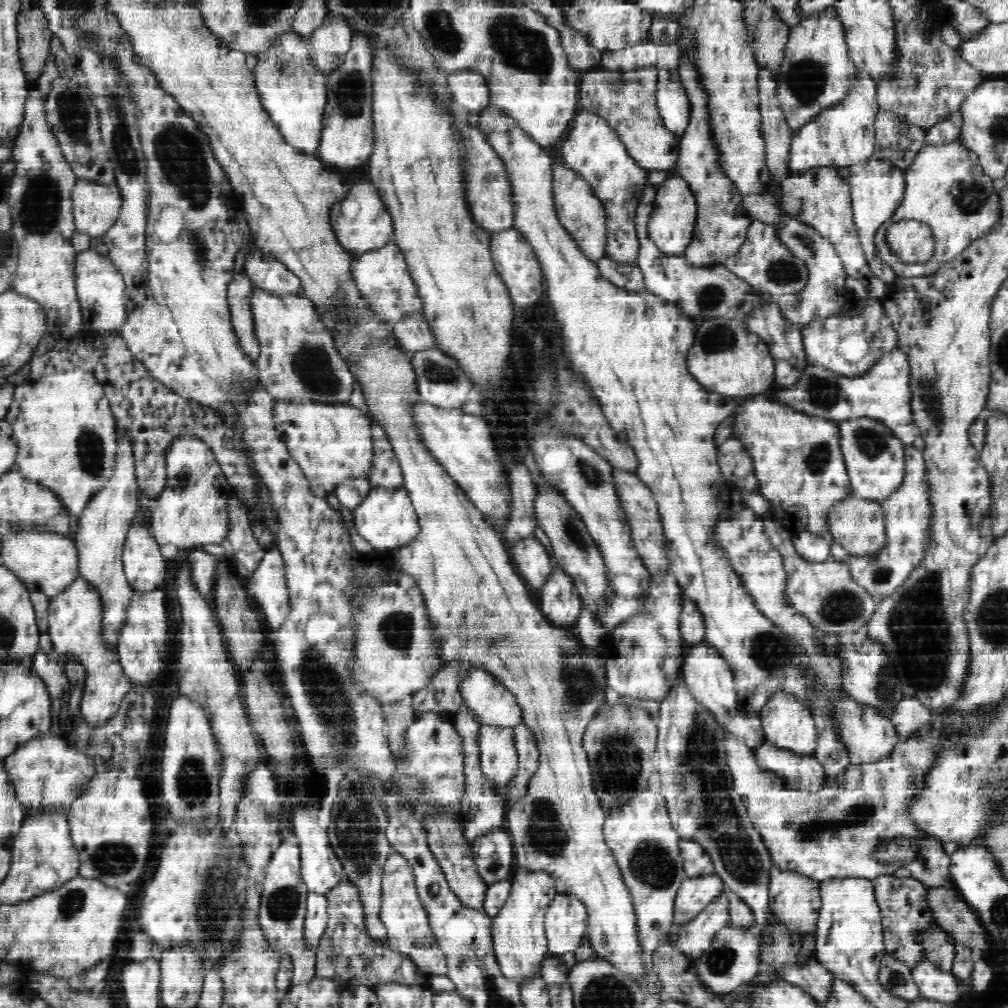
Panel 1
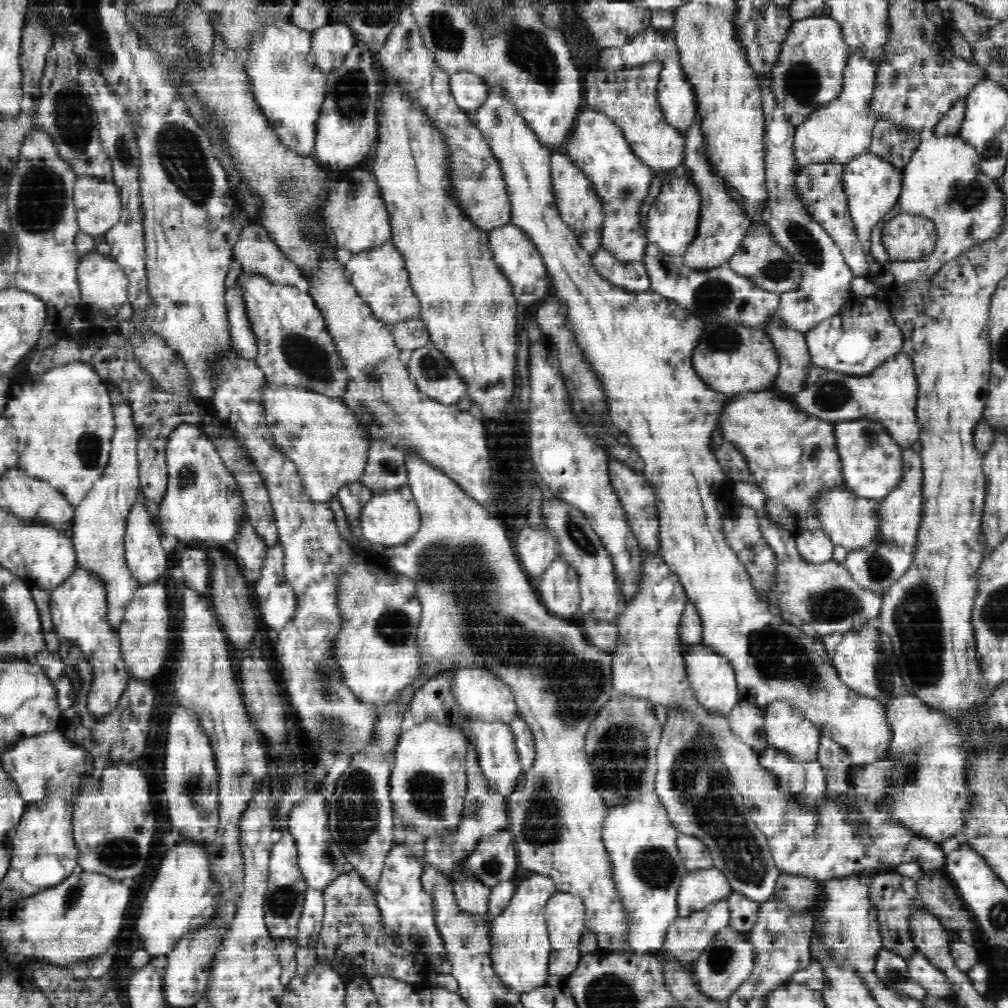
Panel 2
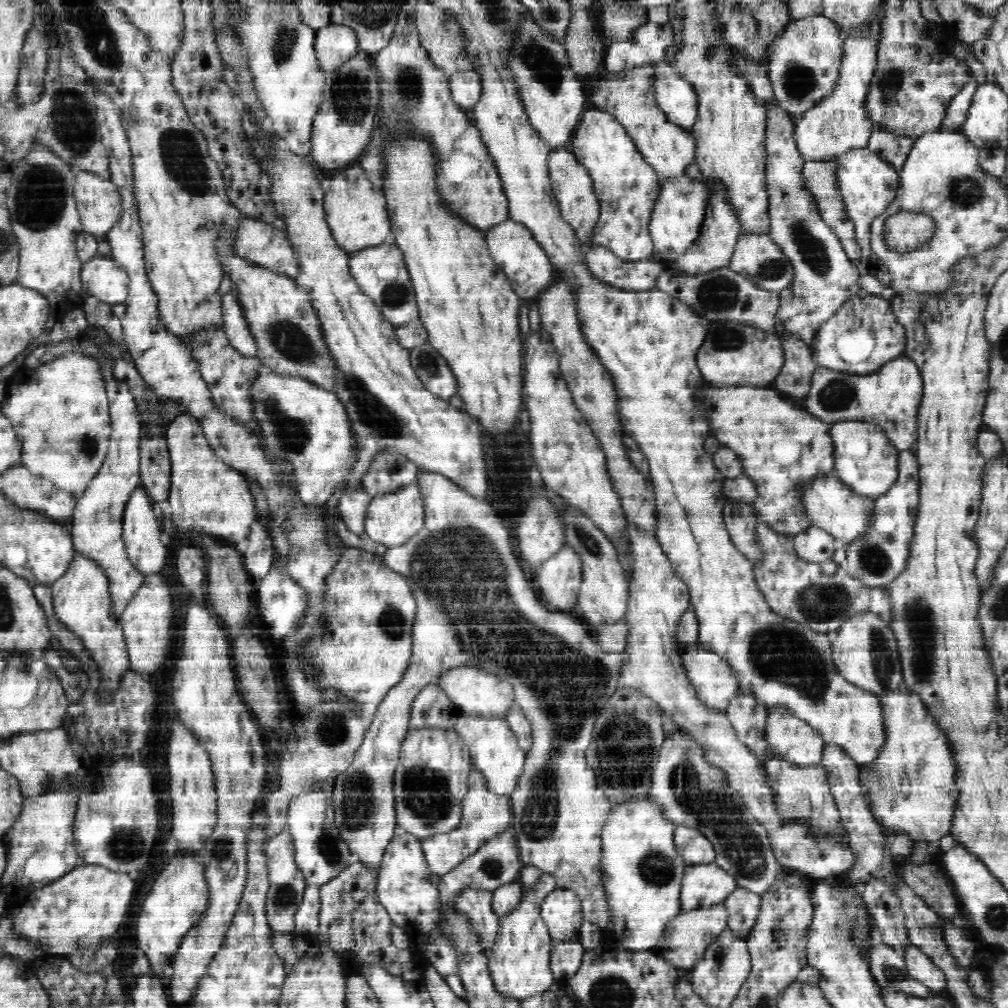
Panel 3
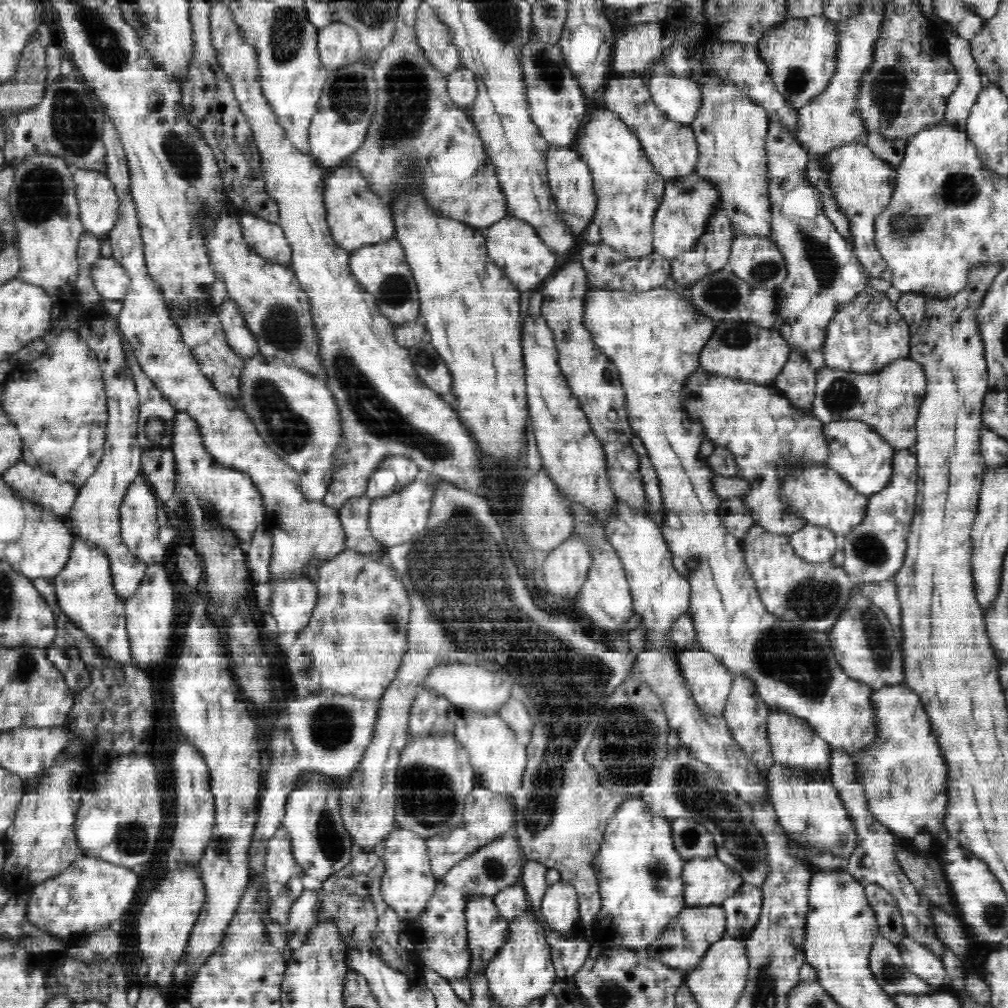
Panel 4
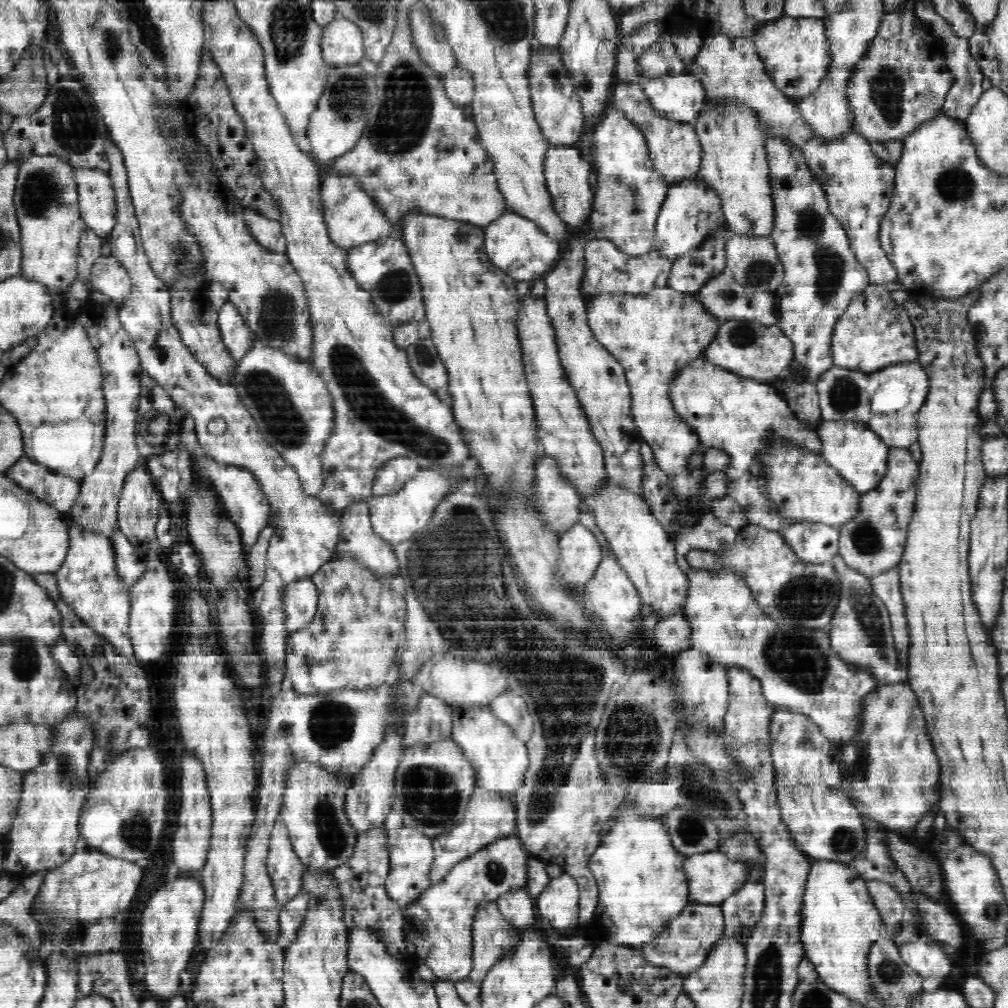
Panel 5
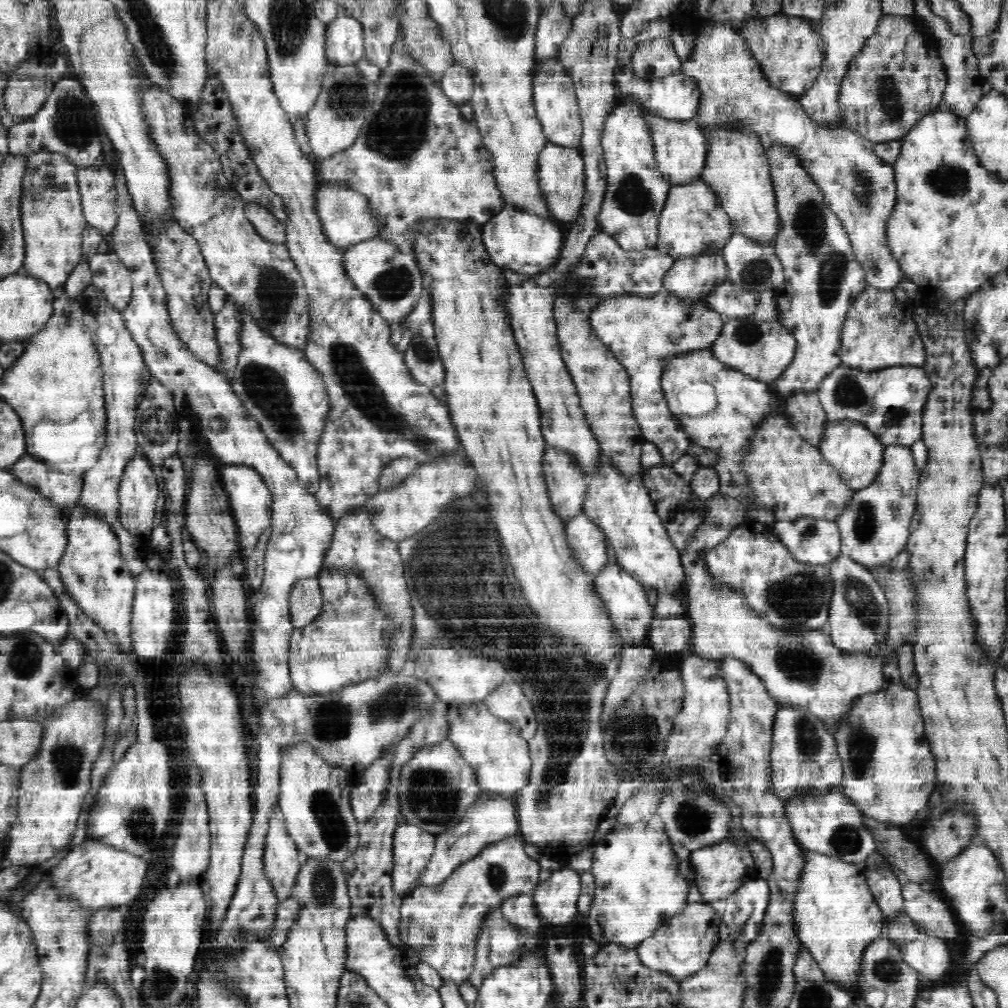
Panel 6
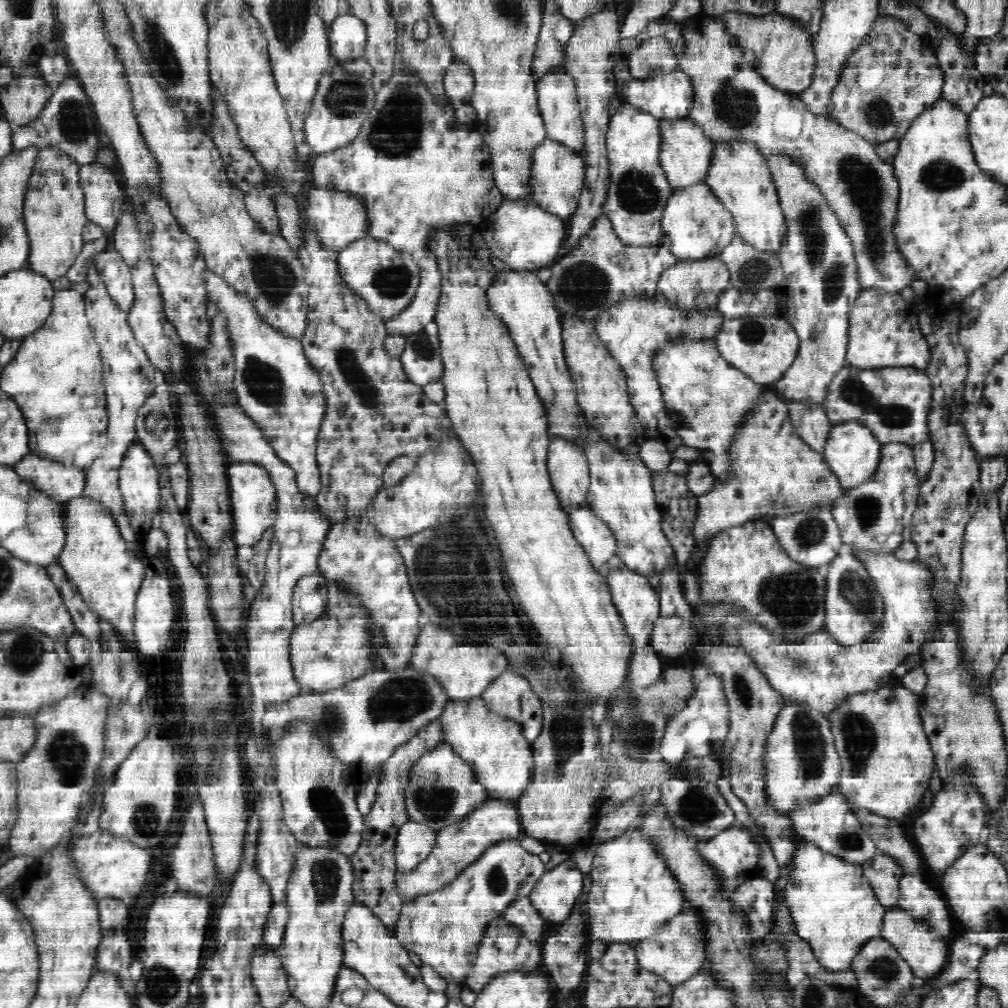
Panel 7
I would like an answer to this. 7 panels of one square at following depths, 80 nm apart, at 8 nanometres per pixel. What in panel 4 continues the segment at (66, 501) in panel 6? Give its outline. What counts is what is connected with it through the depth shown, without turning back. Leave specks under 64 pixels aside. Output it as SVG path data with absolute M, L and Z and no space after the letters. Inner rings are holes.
M22 459L10 467L10 470L2 473L2 480L10 485L10 488L18 493L18 496L24 496L26 500L33 501L34 504L49 508L56 515L68 515L79 493L79 489L75 486L62 484L62 480L58 480L57 477L49 473L42 474L42 470L32 468Z

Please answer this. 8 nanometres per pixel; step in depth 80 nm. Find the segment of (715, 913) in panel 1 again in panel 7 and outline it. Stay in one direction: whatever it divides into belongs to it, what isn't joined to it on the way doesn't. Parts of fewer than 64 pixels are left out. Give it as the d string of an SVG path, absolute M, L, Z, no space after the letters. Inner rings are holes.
M684 908L680 914L669 920L669 924L654 932L650 939L642 939L636 946L636 958L643 970L652 971L671 986L678 986L693 978L703 965L703 948L706 931L699 914L691 908Z

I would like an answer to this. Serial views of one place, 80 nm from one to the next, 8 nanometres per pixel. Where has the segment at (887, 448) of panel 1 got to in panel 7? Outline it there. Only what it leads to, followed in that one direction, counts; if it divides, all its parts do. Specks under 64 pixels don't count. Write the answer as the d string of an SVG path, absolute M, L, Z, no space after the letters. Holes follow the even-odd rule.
M858 421L835 423L830 429L823 458L845 490L870 480L881 460L882 444L874 433Z

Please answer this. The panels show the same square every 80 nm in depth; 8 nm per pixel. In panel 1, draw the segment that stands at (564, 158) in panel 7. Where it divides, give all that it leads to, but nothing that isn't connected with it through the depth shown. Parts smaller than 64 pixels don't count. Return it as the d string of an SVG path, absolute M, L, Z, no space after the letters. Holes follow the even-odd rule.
M556 161L553 168L553 199L558 220L570 232L581 251L590 260L597 262L600 257L607 256L607 222L606 211L602 201L593 194L593 188L576 169L570 169L564 161Z

